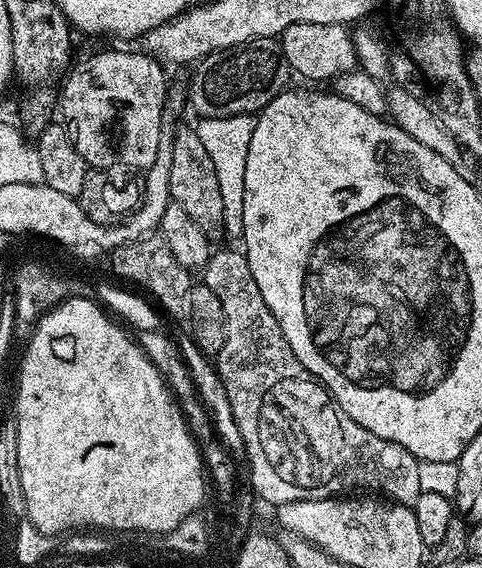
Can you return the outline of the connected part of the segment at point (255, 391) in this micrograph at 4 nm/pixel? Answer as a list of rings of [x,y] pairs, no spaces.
[[[221,249],[218,253],[217,250],[210,252],[209,262],[205,264],[203,276],[205,276],[203,277],[203,284],[211,287],[211,291],[215,291],[215,295],[219,295],[219,303],[223,303],[225,342],[223,343],[223,351],[219,351],[216,355],[215,368],[218,375],[221,376],[225,394],[231,403],[231,411],[235,415],[235,423],[239,427],[239,435],[243,435],[243,443],[245,444],[244,456],[246,458],[249,457],[249,481],[253,484],[249,485],[252,492],[258,498],[261,499],[262,497],[263,500],[270,501],[270,506],[276,507],[287,503],[295,503],[296,501],[335,497],[344,494],[346,492],[344,489],[374,489],[377,492],[374,494],[384,495],[390,502],[398,505],[413,506],[422,492],[419,485],[421,462],[418,461],[415,455],[411,455],[411,451],[399,447],[399,443],[391,443],[387,439],[379,439],[379,435],[367,431],[367,427],[359,427],[359,423],[355,423],[355,419],[351,419],[351,415],[347,415],[347,411],[343,411],[343,407],[339,407],[339,403],[333,398],[332,393],[320,381],[310,379],[307,367],[303,367],[303,363],[299,363],[299,359],[295,359],[295,351],[291,351],[291,347],[287,343],[287,339],[283,335],[275,315],[271,315],[271,307],[267,307],[267,303],[263,303],[263,295],[259,291],[259,283],[255,283],[255,275],[251,275],[251,267],[247,263],[244,252],[237,250],[236,253],[233,249]]]

